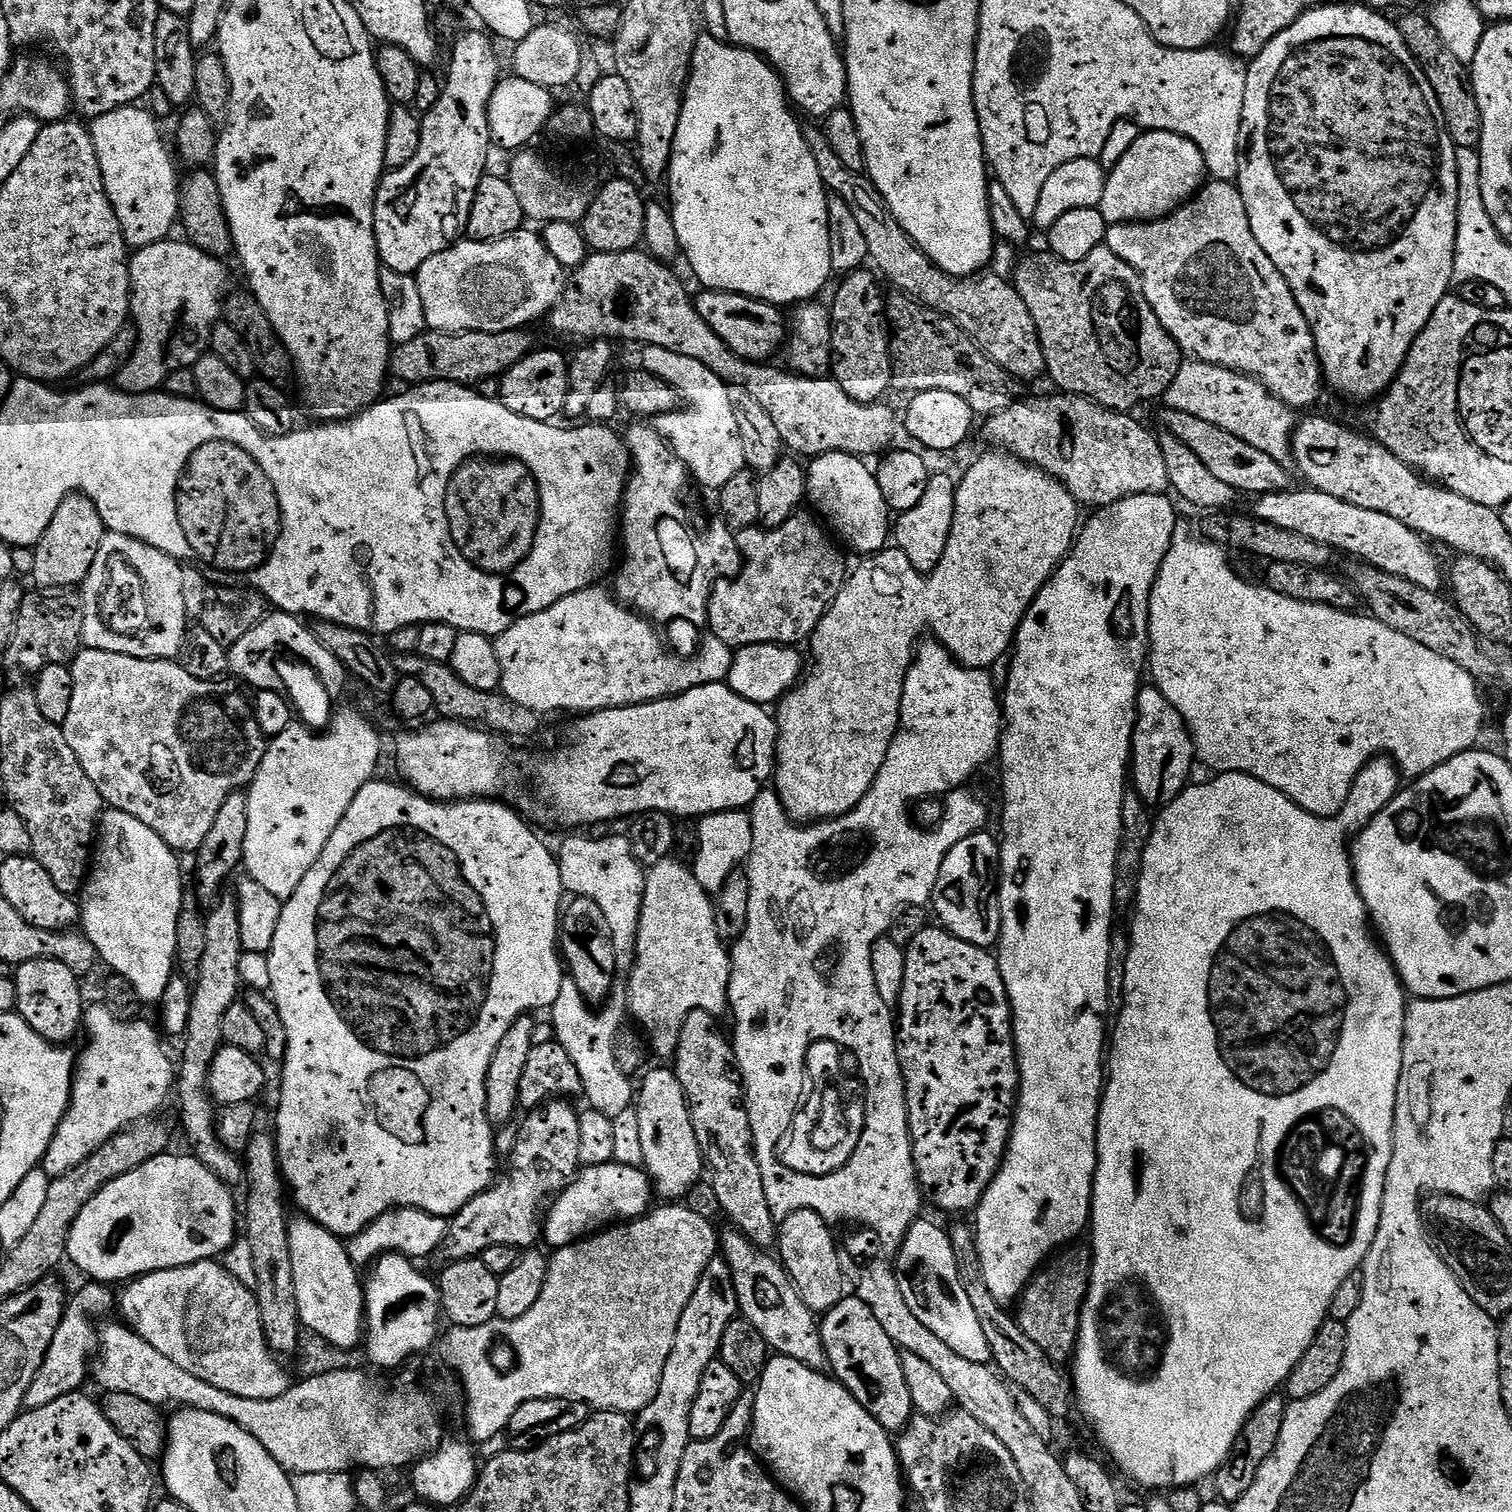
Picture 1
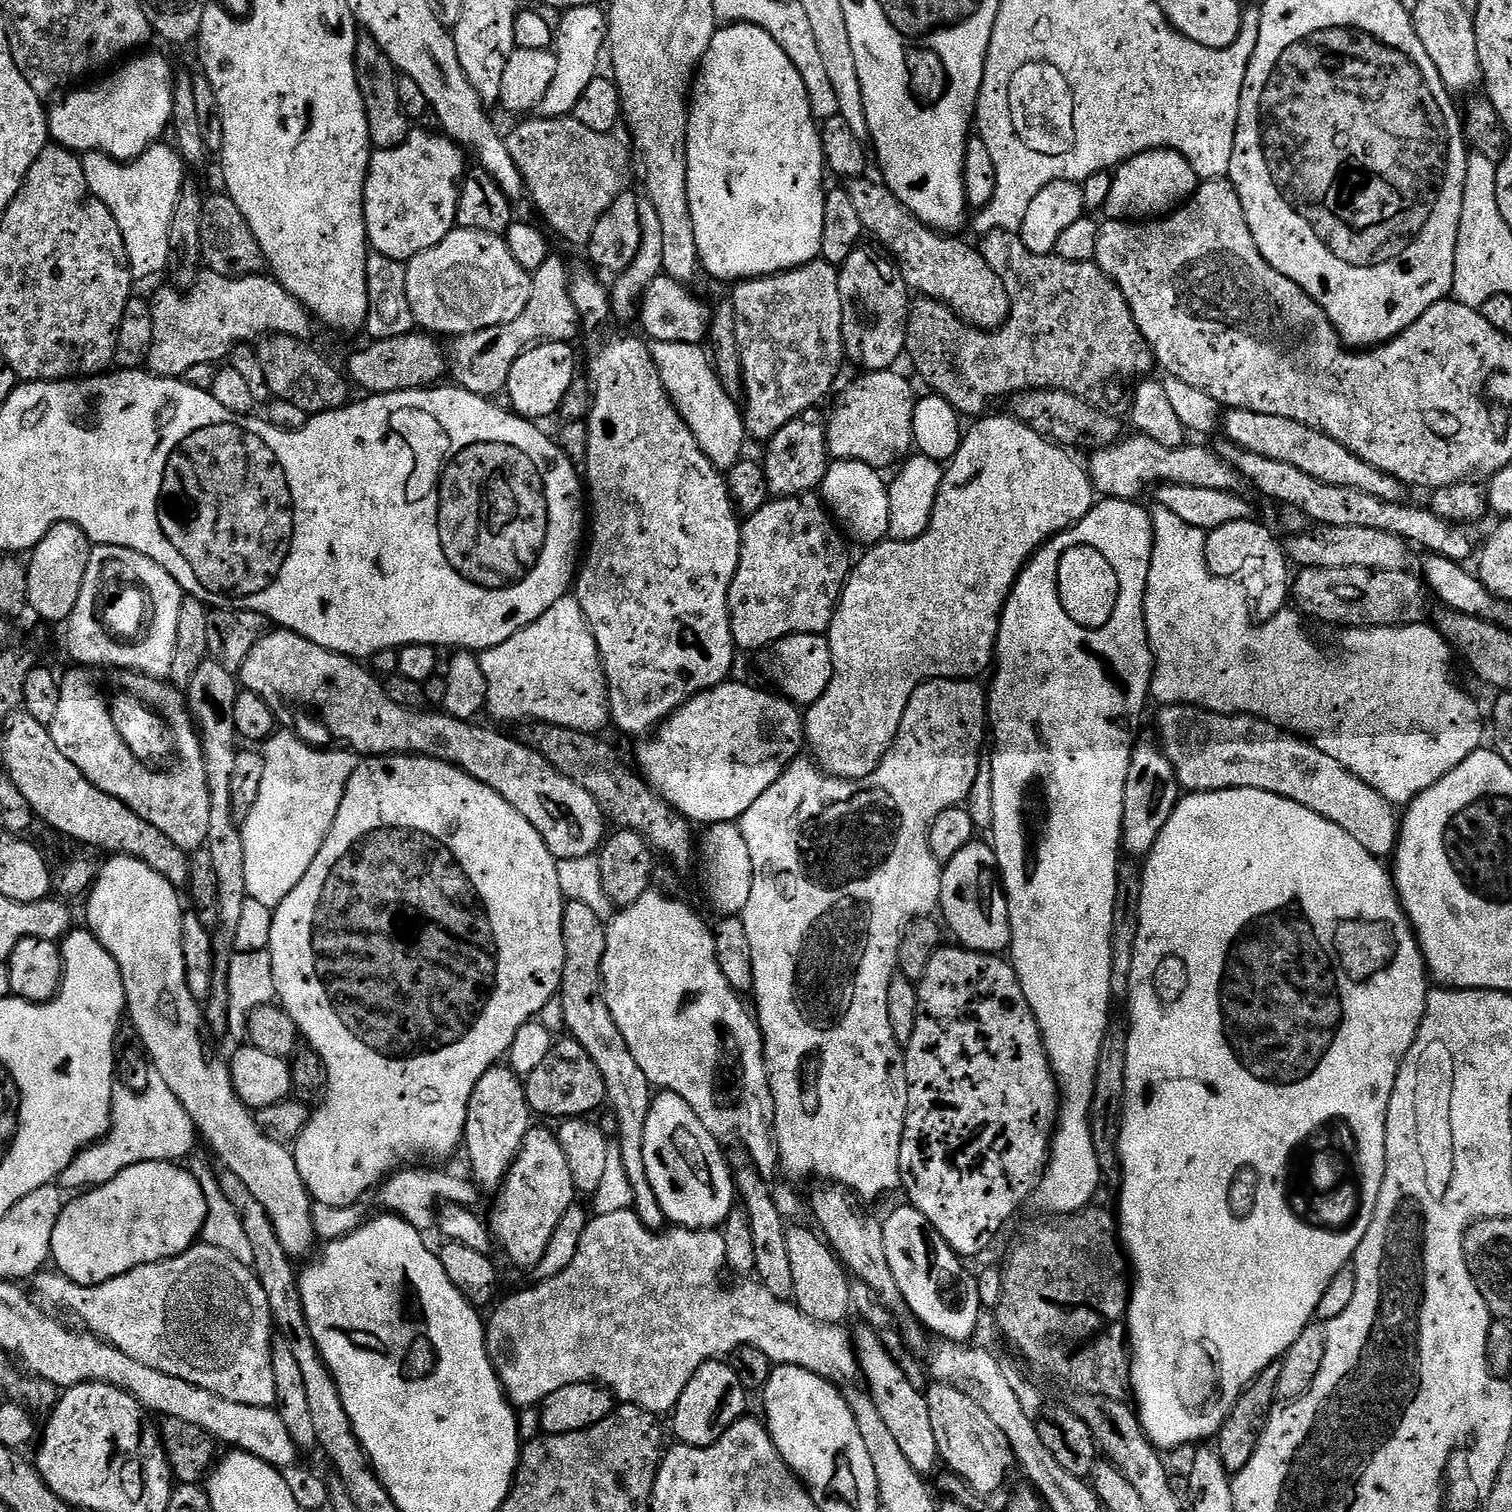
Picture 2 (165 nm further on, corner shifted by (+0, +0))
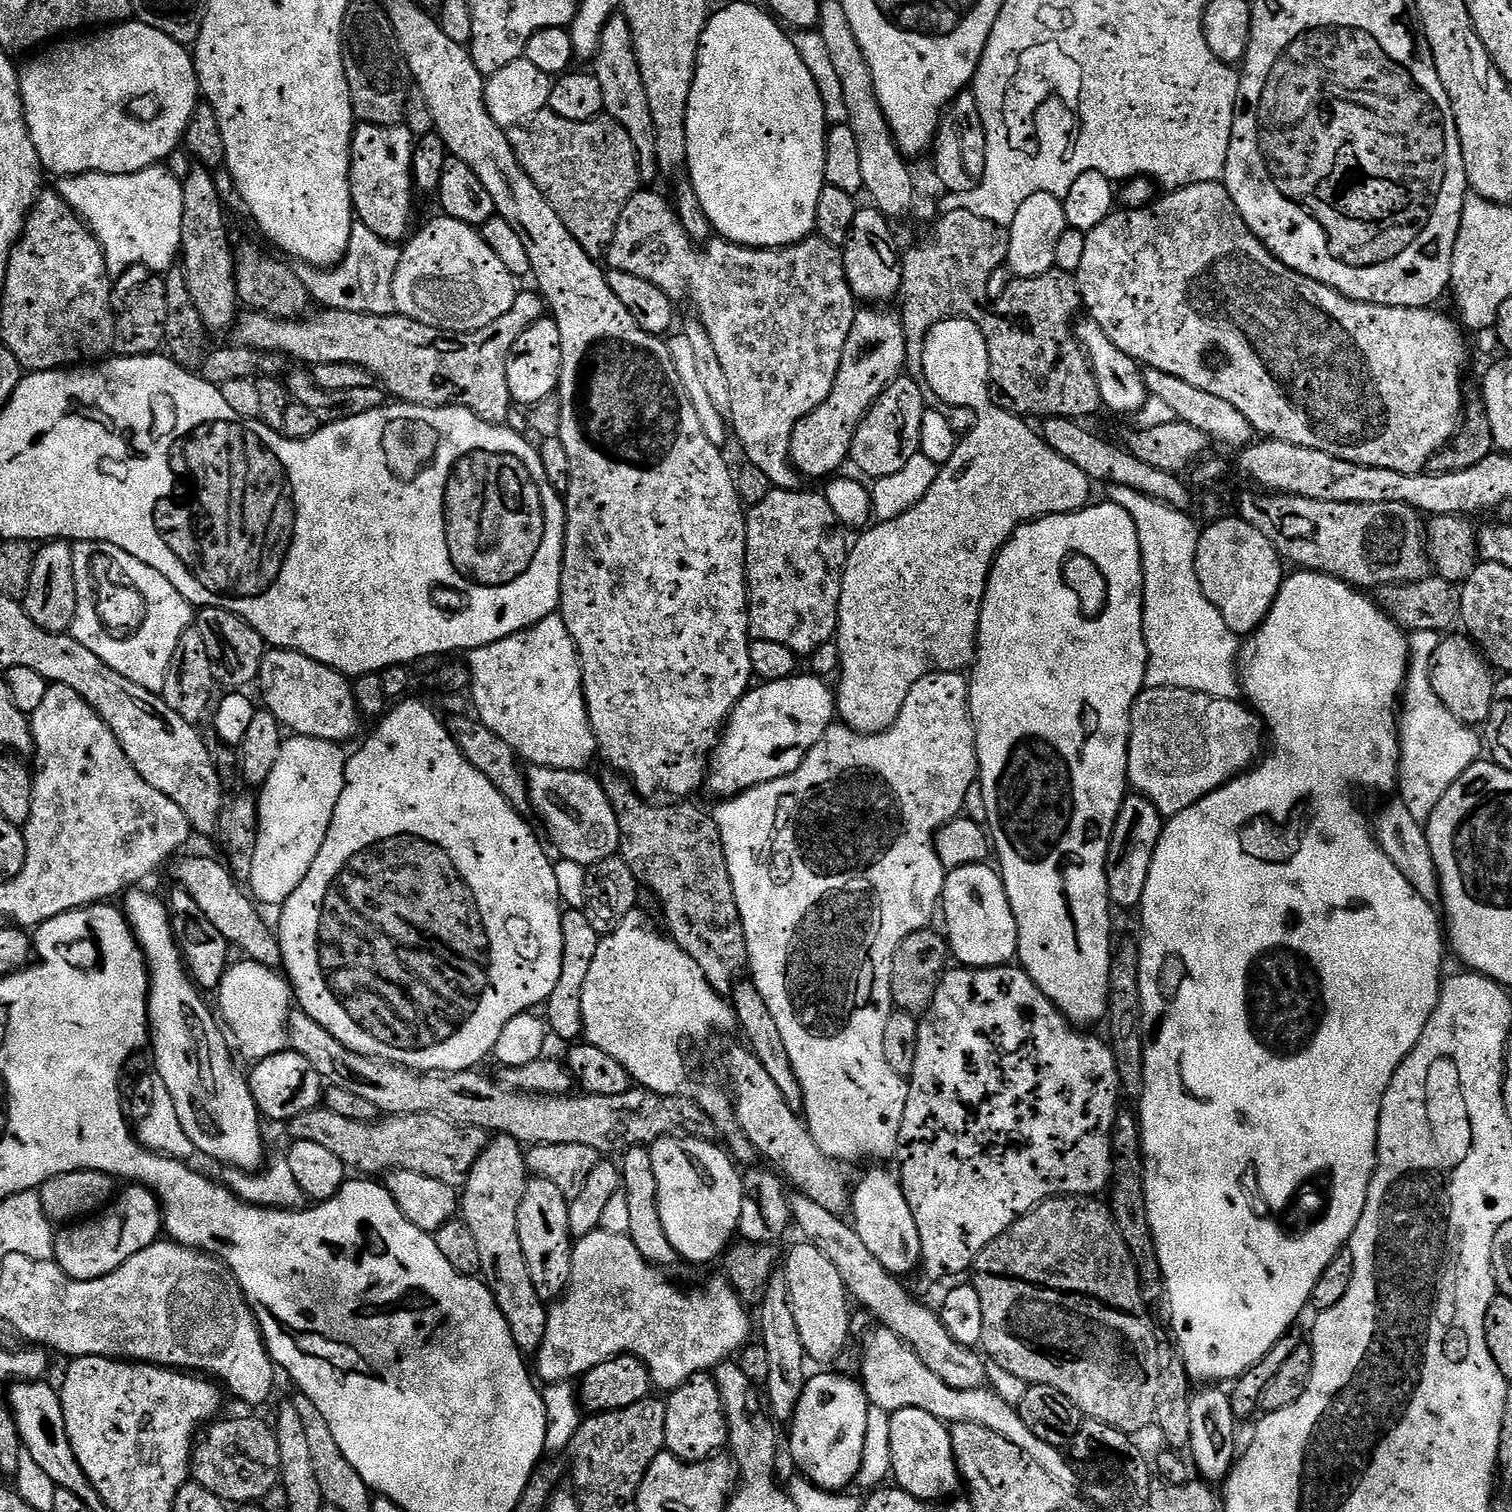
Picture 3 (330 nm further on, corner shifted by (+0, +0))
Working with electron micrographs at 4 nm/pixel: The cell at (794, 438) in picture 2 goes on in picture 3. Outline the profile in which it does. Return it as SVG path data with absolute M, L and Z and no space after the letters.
M864 306L850 326L850 338L846 338L846 350L842 350L842 362L834 382L834 390L806 418L794 426L790 442L792 466L801 477L831 477L839 473L844 460L849 459L854 434L874 406L876 399L887 390L890 384L900 379L908 362L904 322L899 311L887 312L884 306Z

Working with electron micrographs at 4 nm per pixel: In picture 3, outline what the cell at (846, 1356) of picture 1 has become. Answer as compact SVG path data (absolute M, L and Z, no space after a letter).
M903 1408L890 1415L890 1454L892 1455L891 1475L896 1476L895 1483L904 1492L910 1493L914 1498L929 1502L940 1502L945 1498L957 1495L956 1487L961 1487L960 1471L954 1458L954 1446L949 1425L934 1418L934 1414L926 1414L926 1410L917 1408Z

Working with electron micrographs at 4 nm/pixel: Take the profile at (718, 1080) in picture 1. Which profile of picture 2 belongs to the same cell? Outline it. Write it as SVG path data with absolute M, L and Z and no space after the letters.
M751 1166L740 1168L737 1172L735 1169L734 1179L739 1199L750 1218L750 1232L754 1238L755 1279L762 1286L766 1286L766 1290L770 1290L774 1298L791 1301L794 1297L794 1274L790 1270L790 1253L786 1246L788 1228L785 1216L780 1213L778 1206L774 1206L769 1181L760 1176Z

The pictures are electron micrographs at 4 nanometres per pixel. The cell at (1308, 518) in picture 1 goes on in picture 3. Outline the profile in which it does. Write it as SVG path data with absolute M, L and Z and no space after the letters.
M1050 416L1043 421L1042 435L1046 443L1066 462L1074 462L1078 470L1082 470L1093 482L1099 480L1109 480L1109 485L1117 488L1133 488L1139 492L1144 492L1150 498L1162 502L1171 508L1177 508L1179 512L1188 512L1191 509L1192 496L1188 493L1188 488L1183 484L1181 477L1175 472L1166 470L1154 470L1154 466L1146 466L1134 454L1130 454L1127 447L1115 448L1108 440L1103 440L1100 436L1095 436L1088 428L1083 428L1081 421L1076 418L1066 416Z

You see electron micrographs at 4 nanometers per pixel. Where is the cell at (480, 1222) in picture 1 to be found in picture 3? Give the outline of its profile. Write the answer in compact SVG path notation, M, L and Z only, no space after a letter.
M532 1178L526 1194L522 1194L522 1206L518 1206L518 1238L522 1238L522 1254L526 1254L526 1270L530 1270L530 1282L534 1282L538 1298L546 1302L559 1300L572 1277L574 1237L570 1230L569 1203L554 1182Z

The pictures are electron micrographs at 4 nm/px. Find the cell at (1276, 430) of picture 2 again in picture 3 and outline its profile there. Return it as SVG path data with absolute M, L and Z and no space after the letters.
M1144 368L1144 381L1149 396L1162 398L1162 402L1170 405L1170 410L1174 410L1177 420L1186 422L1194 426L1197 430L1202 430L1209 441L1225 444L1228 448L1243 450L1253 443L1254 433L1247 418L1226 398L1217 398L1215 394L1206 394L1206 390L1198 390L1198 386L1190 386L1190 382L1182 382L1182 378L1174 378L1174 374L1166 374L1162 370Z

